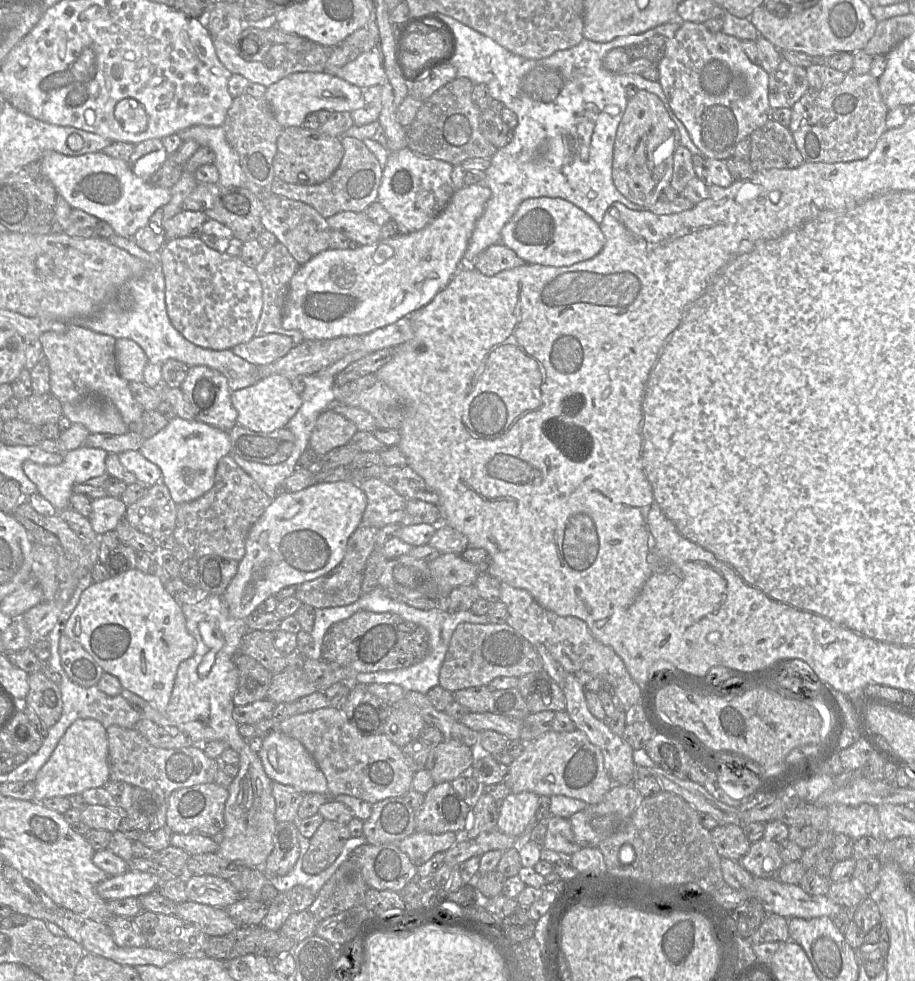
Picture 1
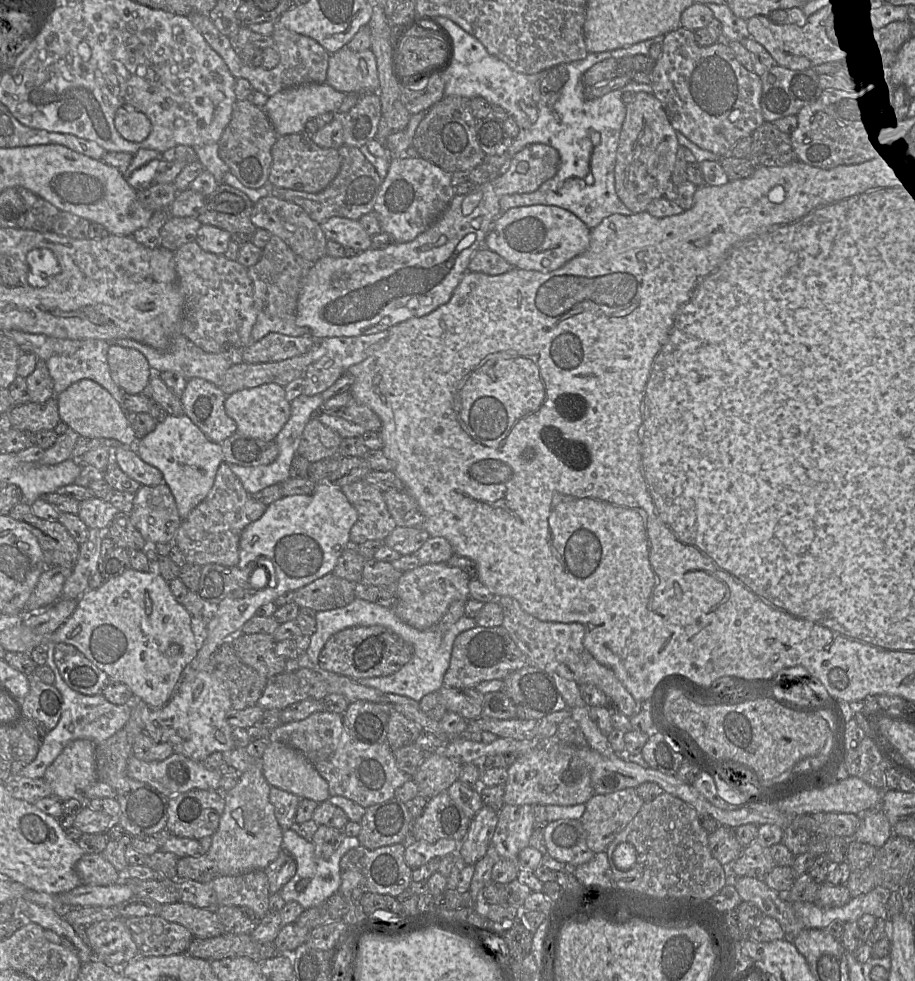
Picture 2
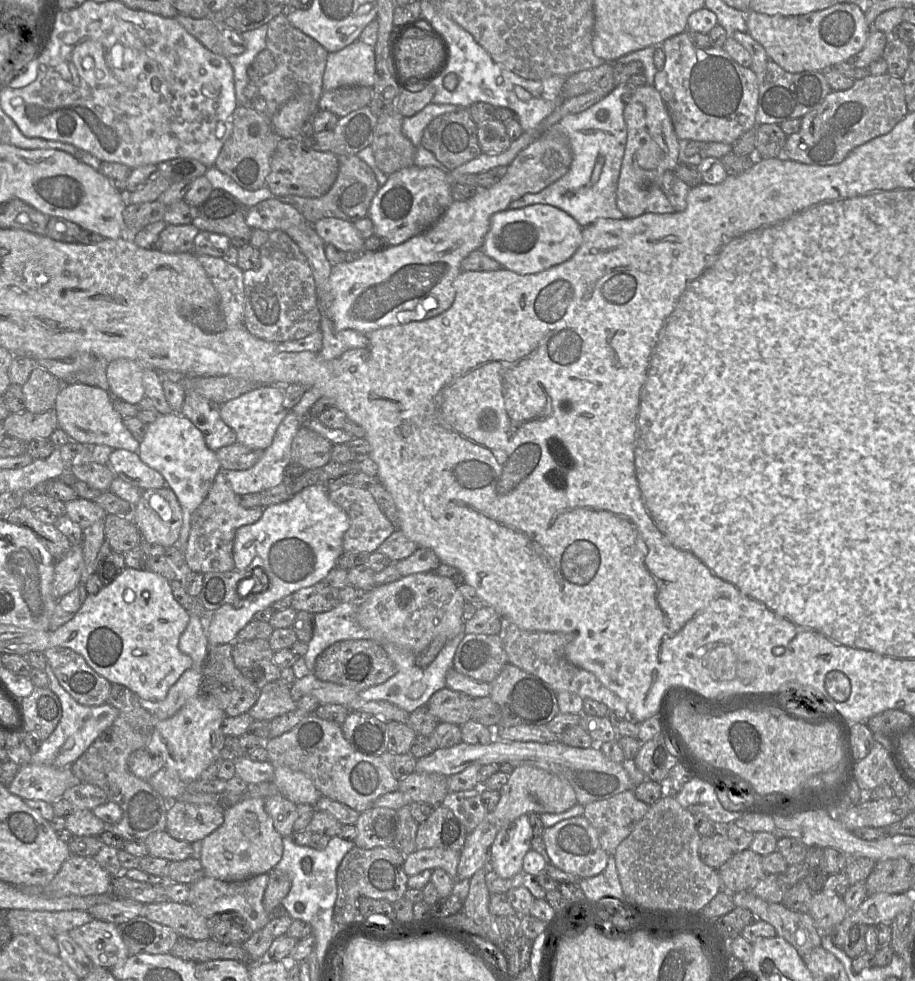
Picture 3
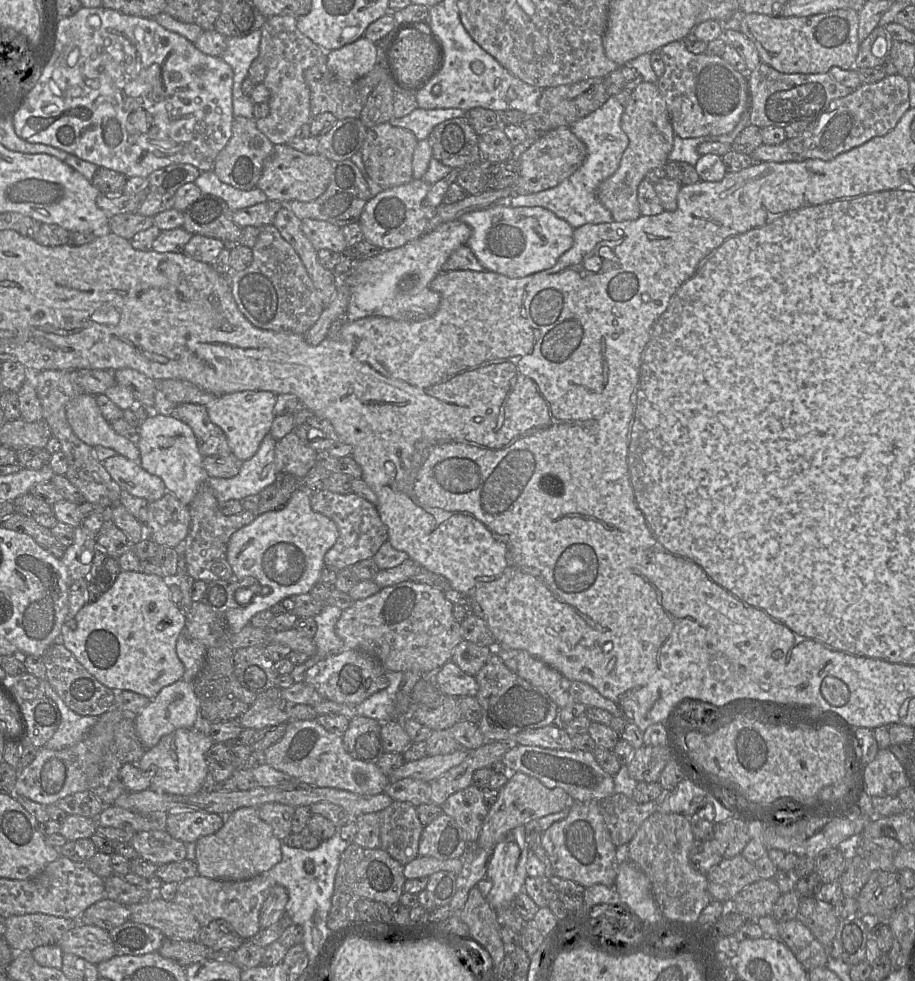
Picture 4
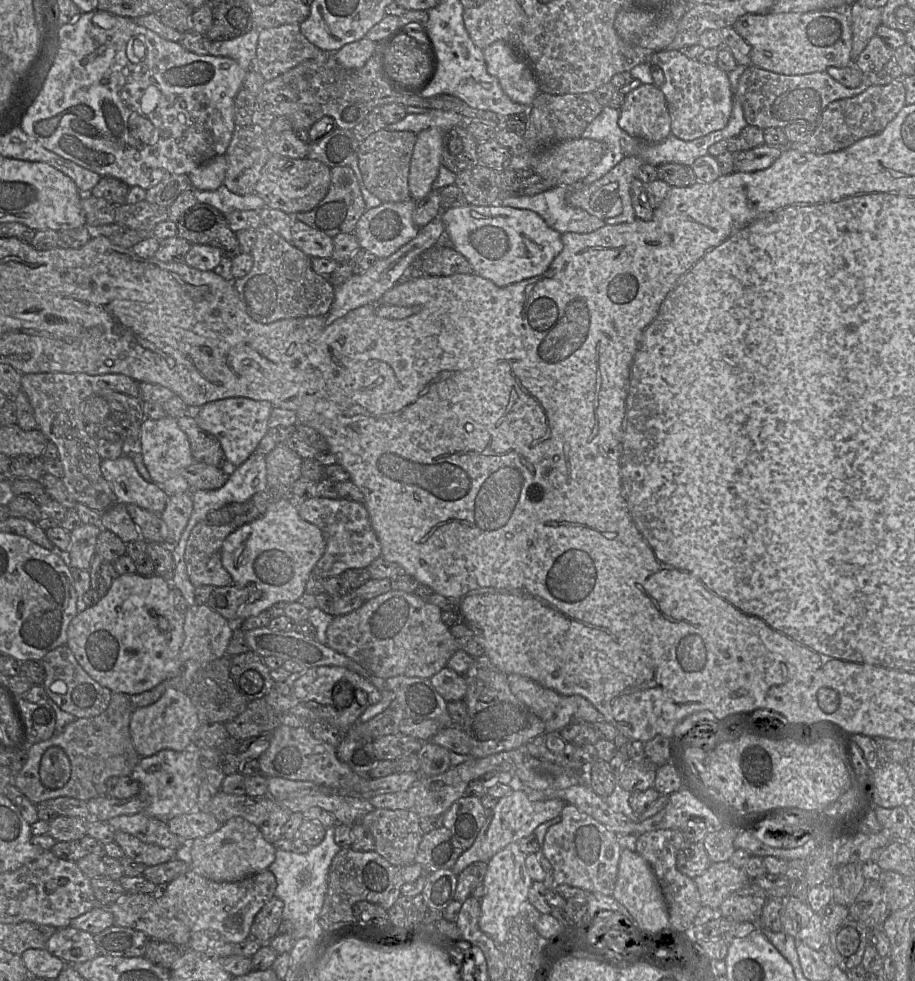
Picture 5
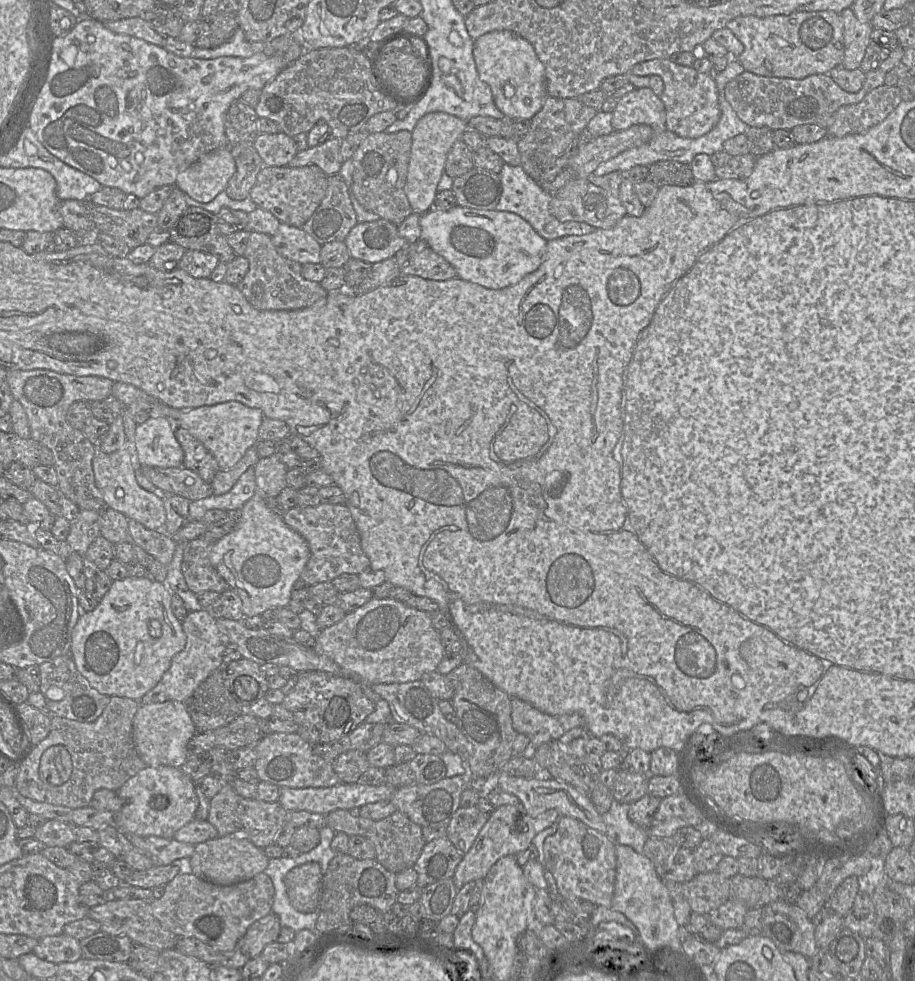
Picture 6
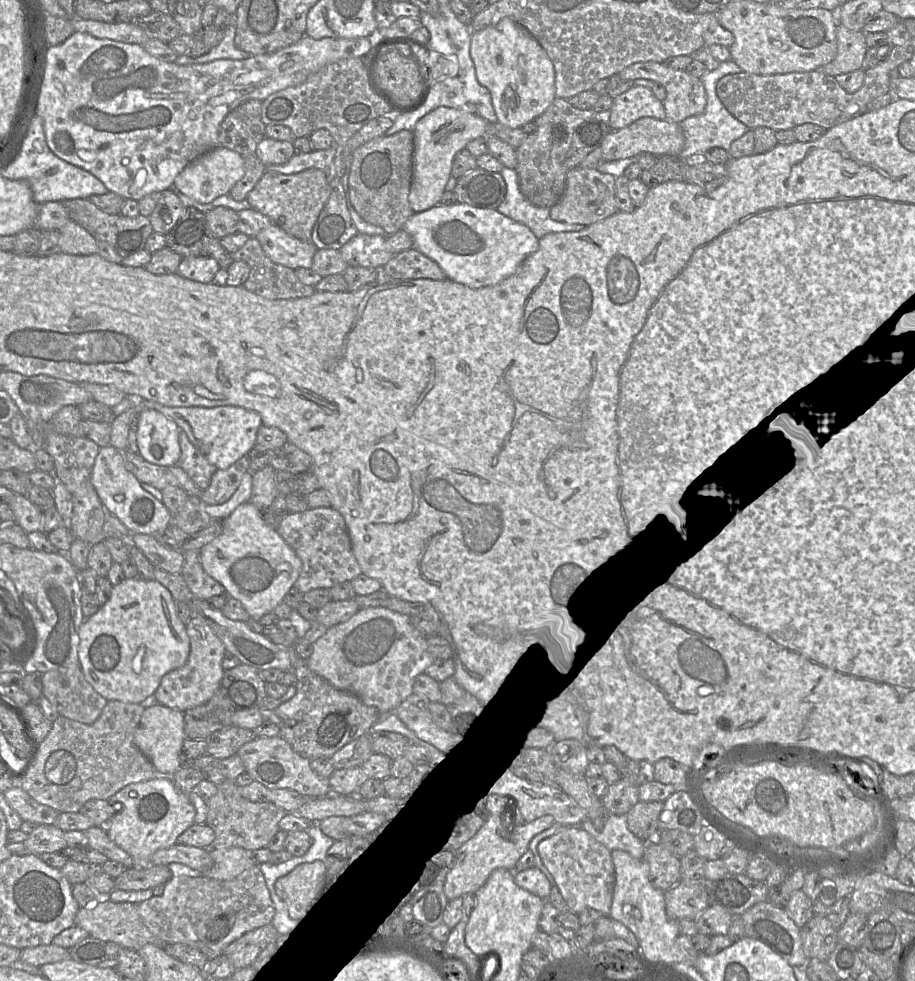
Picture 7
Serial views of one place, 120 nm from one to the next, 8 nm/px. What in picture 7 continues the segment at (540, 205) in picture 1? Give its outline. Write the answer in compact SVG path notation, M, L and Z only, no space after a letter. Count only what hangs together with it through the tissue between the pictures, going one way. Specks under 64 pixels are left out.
M466 203L437 205L415 213L402 228L413 240L413 247L435 261L447 278L470 288L492 286L514 274L523 261L539 247L539 239L526 225L516 222L494 208L478 208Z

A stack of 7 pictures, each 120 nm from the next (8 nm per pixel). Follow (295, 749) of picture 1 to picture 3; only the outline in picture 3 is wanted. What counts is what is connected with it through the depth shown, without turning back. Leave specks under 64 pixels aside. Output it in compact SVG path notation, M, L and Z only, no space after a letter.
M285 766L274 767L272 782L279 794L296 805L304 803L314 806L322 796L309 777Z

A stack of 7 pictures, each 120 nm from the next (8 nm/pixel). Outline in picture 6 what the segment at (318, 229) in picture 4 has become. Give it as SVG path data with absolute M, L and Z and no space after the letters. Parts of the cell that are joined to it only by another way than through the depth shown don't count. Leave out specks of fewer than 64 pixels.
M280 223L271 239L277 252L290 260L301 265L321 263L322 245L302 228Z

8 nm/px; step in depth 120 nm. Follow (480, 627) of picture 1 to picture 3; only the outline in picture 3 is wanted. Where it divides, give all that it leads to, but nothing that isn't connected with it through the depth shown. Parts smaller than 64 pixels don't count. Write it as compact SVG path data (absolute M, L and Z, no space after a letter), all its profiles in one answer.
M465 633L456 648L452 668L474 680L491 683L507 663L498 634Z

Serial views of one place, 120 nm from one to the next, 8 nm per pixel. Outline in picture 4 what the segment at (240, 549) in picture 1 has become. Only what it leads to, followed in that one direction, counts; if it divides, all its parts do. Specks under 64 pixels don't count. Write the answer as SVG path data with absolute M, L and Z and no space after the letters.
M203 483L189 505L190 528L183 543L183 557L187 564L187 574L193 580L202 580L206 583L217 580L228 580L234 577L232 567L227 560L228 542L234 532L253 522L257 516L251 511L225 516L220 512L212 488Z

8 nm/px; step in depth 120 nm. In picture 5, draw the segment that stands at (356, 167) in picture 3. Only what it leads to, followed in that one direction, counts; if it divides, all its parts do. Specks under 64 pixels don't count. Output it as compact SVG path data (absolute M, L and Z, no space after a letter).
M336 166L331 168L330 186L324 199L314 209L290 216L333 238L341 233L353 233L366 210L361 187L353 169L350 166Z

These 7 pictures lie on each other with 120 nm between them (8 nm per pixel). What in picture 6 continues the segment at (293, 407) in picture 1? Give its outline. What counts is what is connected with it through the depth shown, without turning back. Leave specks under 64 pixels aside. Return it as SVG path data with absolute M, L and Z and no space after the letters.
M138 400L126 406L135 413L144 410L151 417L167 417L177 426L187 429L213 454L220 470L234 467L251 447L259 441L259 427L264 414L259 408L246 406L238 401L228 401L214 405L204 405L191 409L176 409L160 401Z

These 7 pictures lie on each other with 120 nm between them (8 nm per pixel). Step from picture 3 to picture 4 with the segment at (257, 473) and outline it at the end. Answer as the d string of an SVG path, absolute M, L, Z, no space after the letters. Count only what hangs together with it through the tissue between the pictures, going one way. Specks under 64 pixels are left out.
M268 433L256 454L242 463L239 473L232 478L209 477L207 483L219 504L229 500L241 501L271 485L277 475L275 447L277 441Z

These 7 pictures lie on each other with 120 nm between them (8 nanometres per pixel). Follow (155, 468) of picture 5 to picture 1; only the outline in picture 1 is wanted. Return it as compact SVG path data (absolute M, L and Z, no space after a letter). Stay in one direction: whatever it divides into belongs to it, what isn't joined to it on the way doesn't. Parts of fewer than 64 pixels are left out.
M175 417L170 419L167 425L157 434L143 440L139 452L160 468L162 473L161 483L168 488L172 500L179 505L198 499L213 487L217 464L221 458L231 454L231 443L229 432L196 420L189 421Z

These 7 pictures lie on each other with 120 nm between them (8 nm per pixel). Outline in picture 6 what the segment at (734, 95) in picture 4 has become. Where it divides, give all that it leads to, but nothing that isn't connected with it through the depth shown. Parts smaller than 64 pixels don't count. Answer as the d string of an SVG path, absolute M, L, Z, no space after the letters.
M669 58L652 59L634 65L630 72L637 76L658 75L664 83L660 95L666 111L666 129L683 138L698 138L711 131L718 123L721 110L718 89L709 73L696 71L692 66L682 66Z

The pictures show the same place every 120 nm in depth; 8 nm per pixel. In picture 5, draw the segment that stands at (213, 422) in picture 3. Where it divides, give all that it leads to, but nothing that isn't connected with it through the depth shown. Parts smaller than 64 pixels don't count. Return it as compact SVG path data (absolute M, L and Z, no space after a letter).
M193 411L179 417L177 422L180 429L188 436L194 462L227 467L220 442L198 426Z

